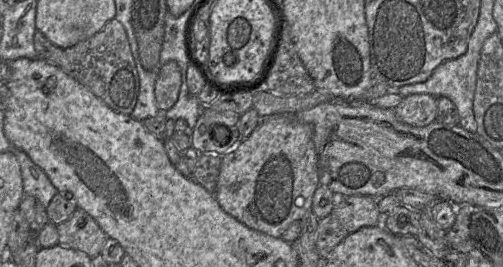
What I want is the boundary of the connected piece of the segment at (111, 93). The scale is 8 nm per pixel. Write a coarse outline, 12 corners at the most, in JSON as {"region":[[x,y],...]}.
{"region":[[113,18],[68,48],[39,30],[37,58],[130,115],[139,75]]}

